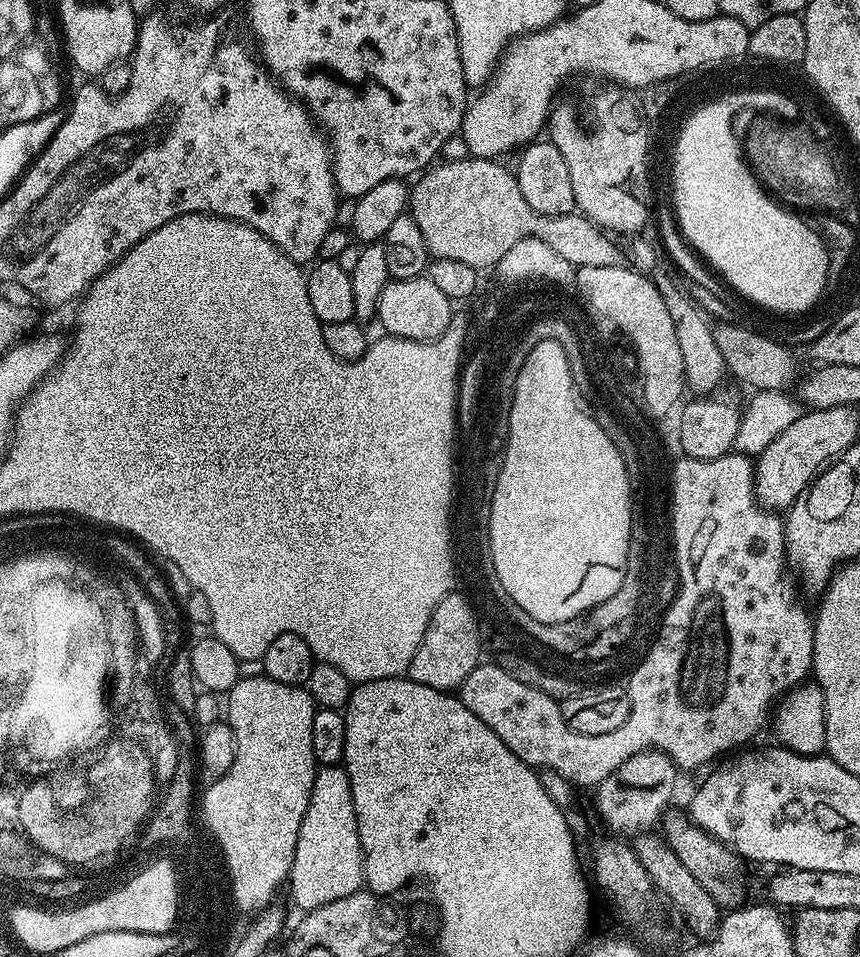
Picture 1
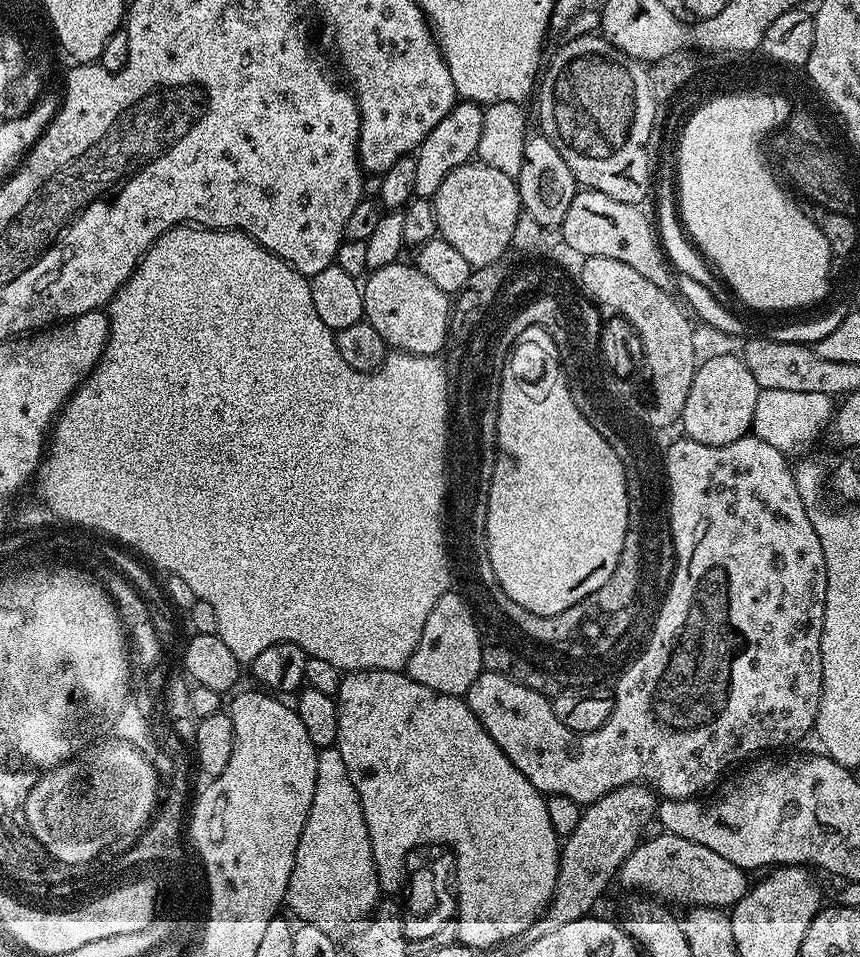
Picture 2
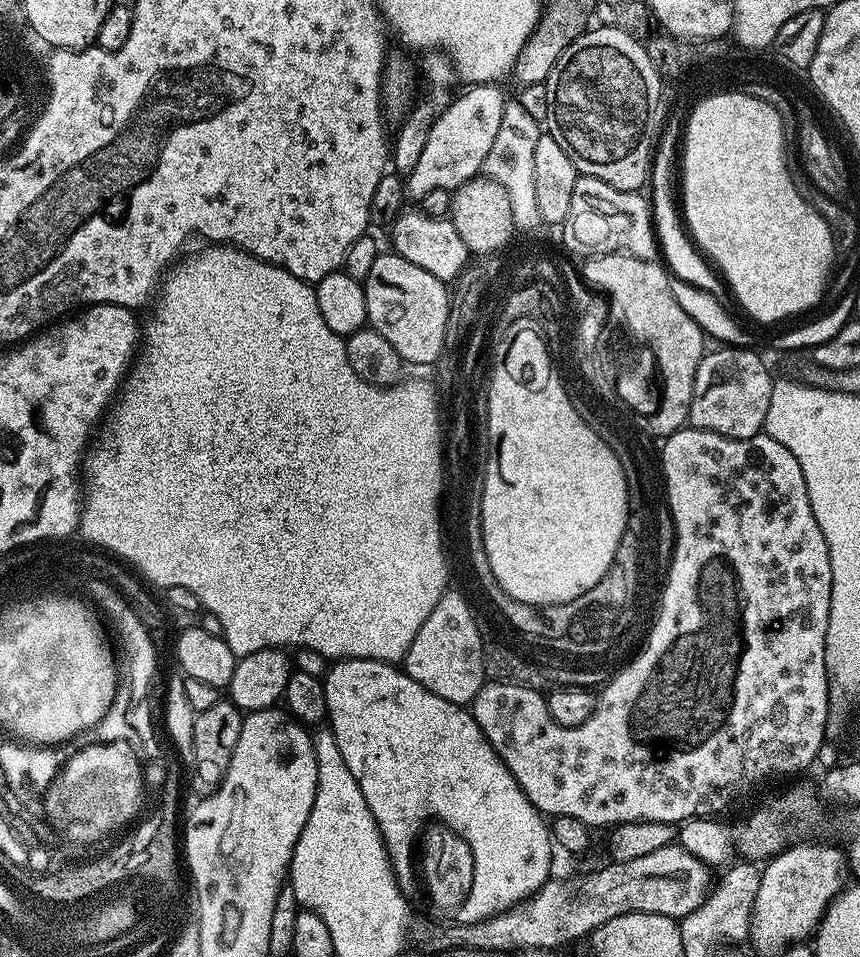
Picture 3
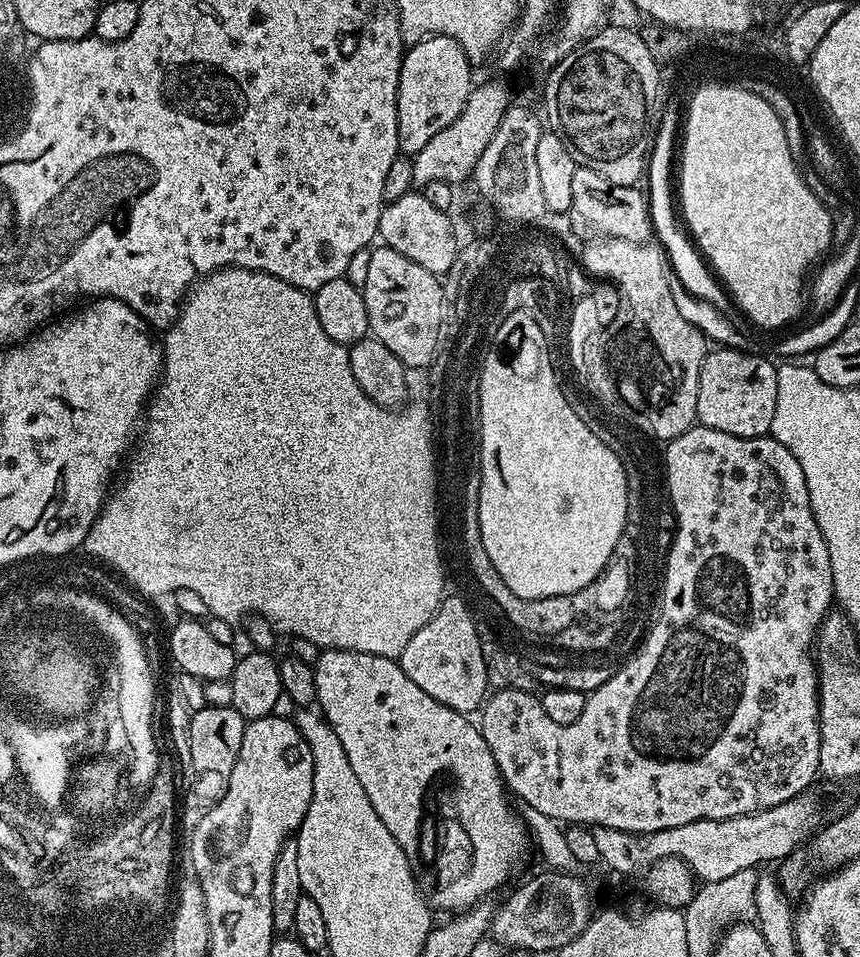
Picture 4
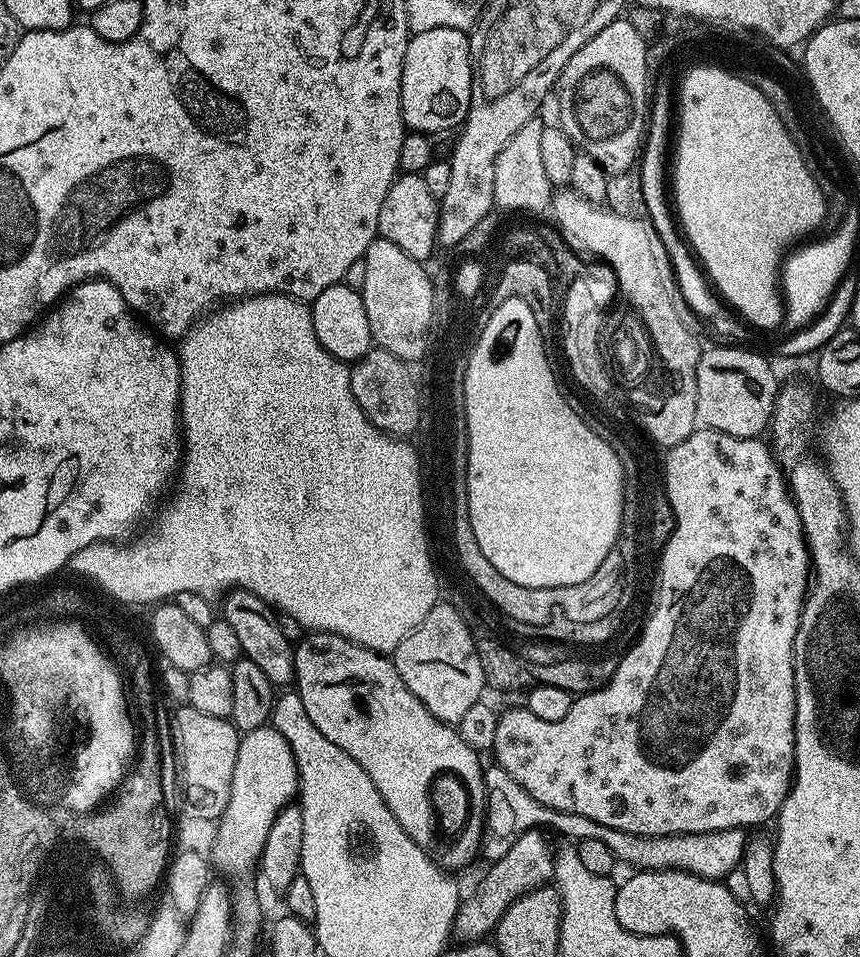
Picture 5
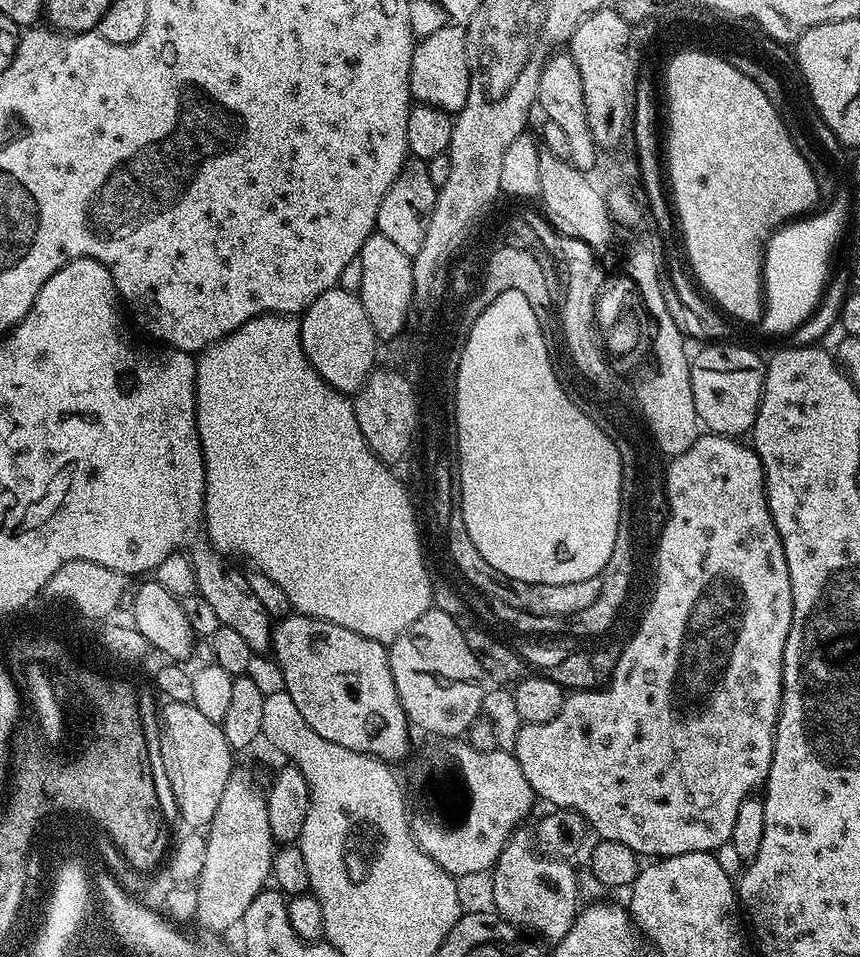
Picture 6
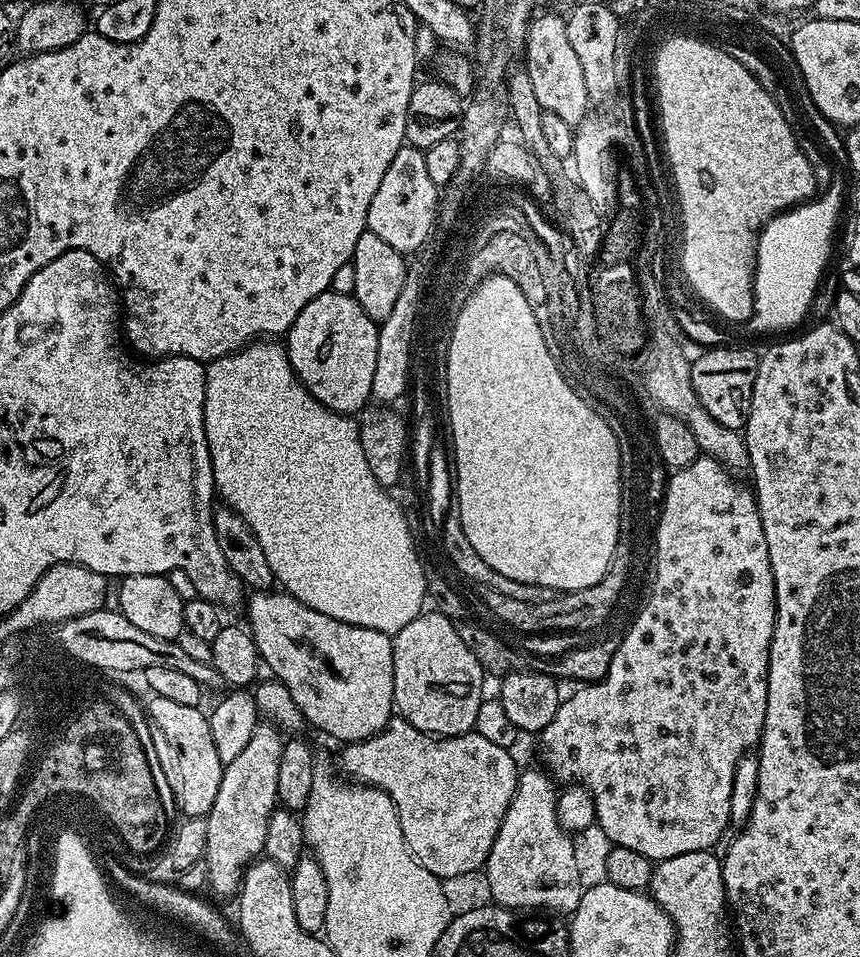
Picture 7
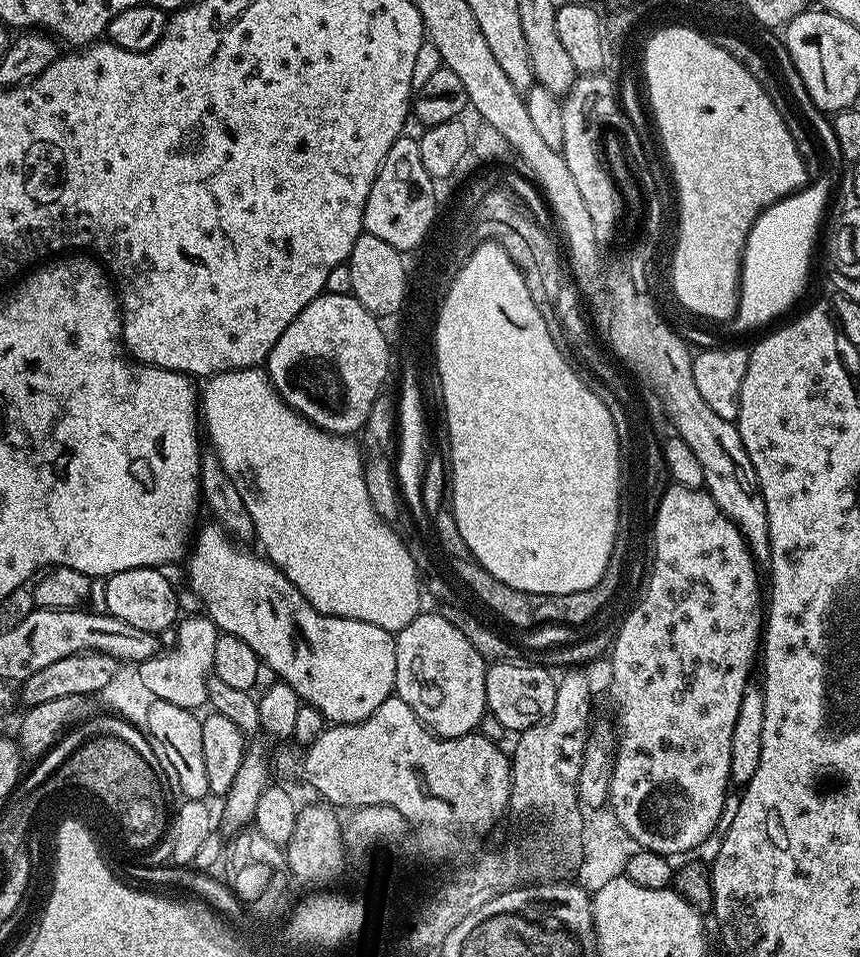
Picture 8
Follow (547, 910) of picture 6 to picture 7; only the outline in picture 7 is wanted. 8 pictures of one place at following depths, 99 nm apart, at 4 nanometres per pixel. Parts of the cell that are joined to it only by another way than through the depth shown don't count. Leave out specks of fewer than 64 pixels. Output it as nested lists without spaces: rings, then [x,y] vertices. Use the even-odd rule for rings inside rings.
[[[543,767],[524,768],[519,773],[516,793],[502,818],[501,828],[490,849],[488,860],[483,866],[483,874],[489,880],[489,894],[501,908],[549,908],[552,914],[571,914],[580,905],[582,891],[579,882],[577,859],[574,854],[573,837],[558,822],[556,813],[557,785]]]

